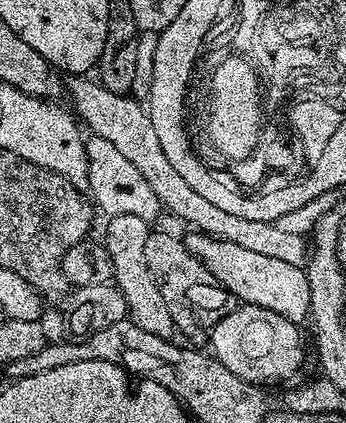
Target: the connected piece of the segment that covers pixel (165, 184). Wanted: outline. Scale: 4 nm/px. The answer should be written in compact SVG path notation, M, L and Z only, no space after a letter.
M73 75L67 81L67 97L73 100L72 110L87 126L94 137L108 139L126 159L131 159L135 167L139 167L139 175L147 179L151 191L159 195L159 203L166 214L174 213L181 221L186 221L198 233L206 233L209 237L217 237L227 243L239 243L247 251L255 251L259 255L267 255L280 259L282 263L304 266L311 256L311 245L306 235L290 235L283 231L275 221L259 219L243 219L243 215L227 215L215 203L203 199L175 166L159 144L159 134L155 131L155 123L151 123L149 110L138 98L132 95L116 93L105 88L100 80L89 75Z

